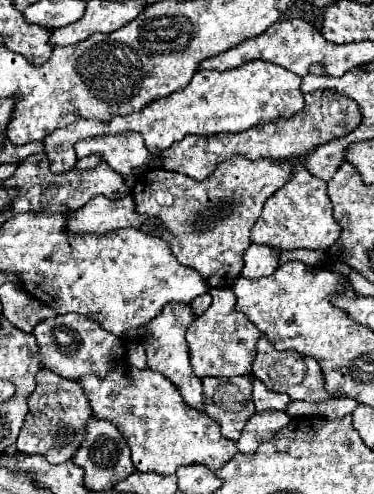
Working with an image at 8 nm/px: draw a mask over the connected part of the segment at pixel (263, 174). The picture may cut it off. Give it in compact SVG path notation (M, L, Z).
M233 156L223 160L215 172L201 182L165 168L151 168L137 176L131 194L137 214L159 220L165 230L155 226L155 222L145 222L141 230L157 238L161 236L175 258L181 264L195 268L209 286L233 288L233 282L243 270L241 254L251 244L249 230L261 216L265 200L289 180L291 168L291 162L251 162L245 156Z

